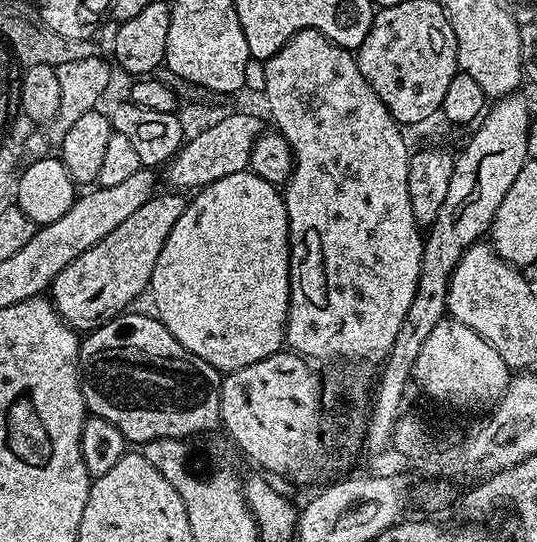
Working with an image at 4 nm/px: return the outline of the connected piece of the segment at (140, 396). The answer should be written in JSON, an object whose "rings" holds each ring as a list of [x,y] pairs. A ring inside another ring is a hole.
{"rings":[[[122,312],[116,318],[109,319],[108,322],[90,330],[80,339],[81,356],[79,365],[81,367],[81,391],[83,392],[83,400],[85,401],[85,409],[92,417],[102,418],[103,420],[111,420],[111,424],[115,424],[115,428],[119,428],[119,432],[123,432],[126,443],[144,444],[155,440],[156,438],[191,438],[194,436],[205,436],[210,432],[216,431],[221,426],[221,413],[219,412],[219,396],[221,395],[222,371],[216,370],[211,364],[207,364],[207,360],[203,360],[199,356],[195,356],[195,352],[191,352],[187,348],[183,348],[183,344],[179,344],[179,340],[175,340],[175,336],[171,336],[171,332],[167,332],[164,324],[157,319],[152,313],[149,314],[133,314],[134,312]]]}

